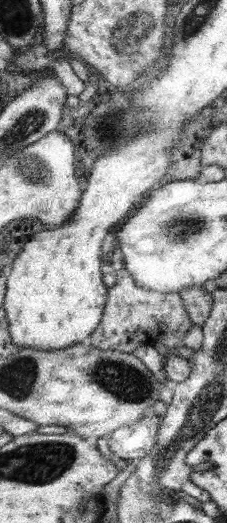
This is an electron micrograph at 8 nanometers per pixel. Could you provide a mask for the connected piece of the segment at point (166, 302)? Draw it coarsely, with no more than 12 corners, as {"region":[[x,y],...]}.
{"region":[[116,272],[91,346],[166,356],[194,326],[183,298]]}

